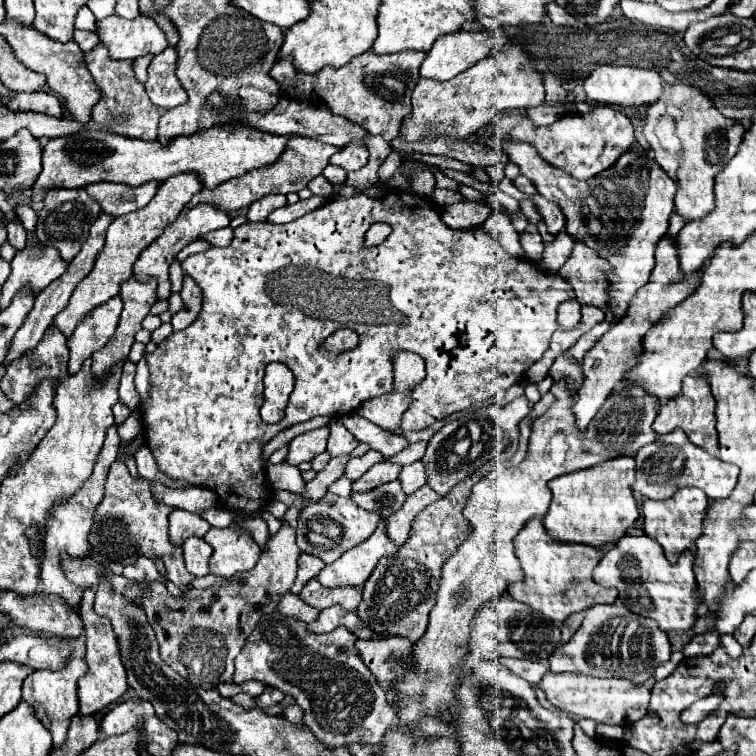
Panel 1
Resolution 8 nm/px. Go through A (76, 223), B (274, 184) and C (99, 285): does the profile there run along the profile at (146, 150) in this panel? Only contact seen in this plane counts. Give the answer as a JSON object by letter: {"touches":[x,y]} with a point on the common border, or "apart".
{"A":{"touches":[65,187]},"B":{"touches":[249,170]},"C":{"touches":[185,172]}}

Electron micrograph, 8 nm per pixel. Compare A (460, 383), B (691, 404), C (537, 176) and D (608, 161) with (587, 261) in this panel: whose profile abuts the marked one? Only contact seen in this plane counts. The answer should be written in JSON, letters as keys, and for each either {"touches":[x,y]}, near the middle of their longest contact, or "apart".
{"A":{"touches":[569,283]},"B":"apart","C":{"touches":[606,264]},"D":"apart"}

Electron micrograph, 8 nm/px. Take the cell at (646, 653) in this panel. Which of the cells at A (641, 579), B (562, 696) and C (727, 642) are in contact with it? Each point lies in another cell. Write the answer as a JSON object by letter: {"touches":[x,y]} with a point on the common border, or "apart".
{"A":{"touches":[644,616]},"B":{"touches":[600,677]},"C":"apart"}

